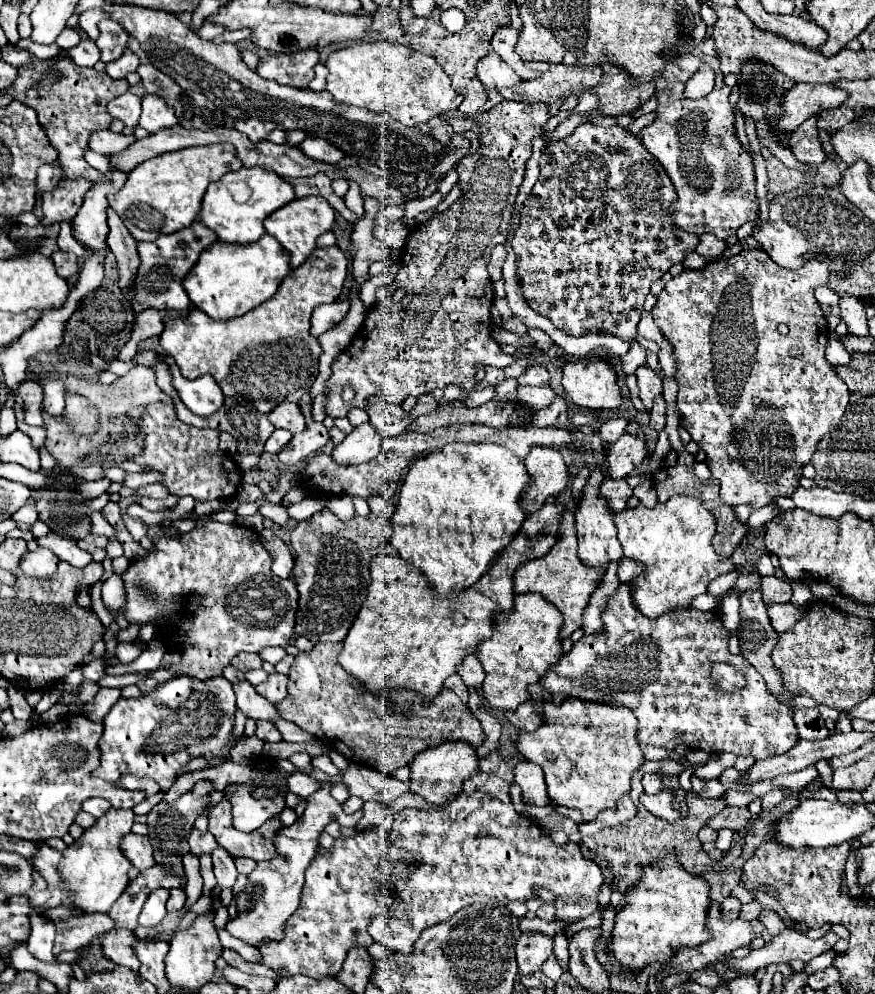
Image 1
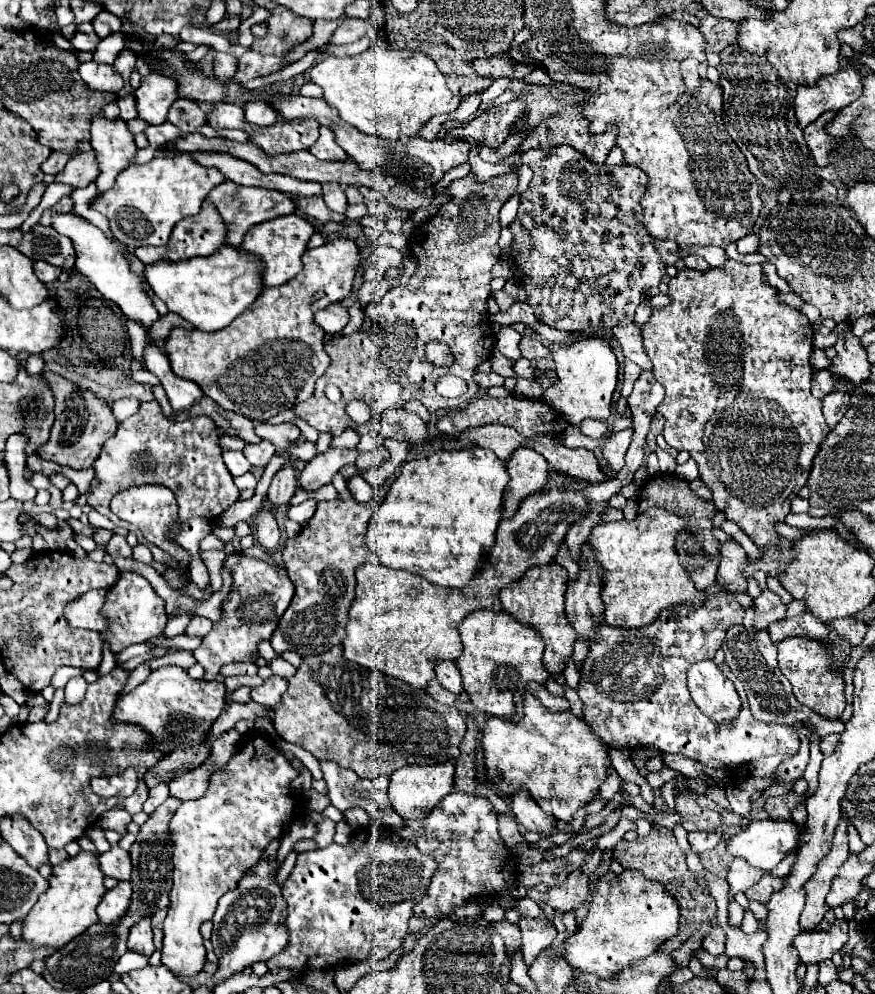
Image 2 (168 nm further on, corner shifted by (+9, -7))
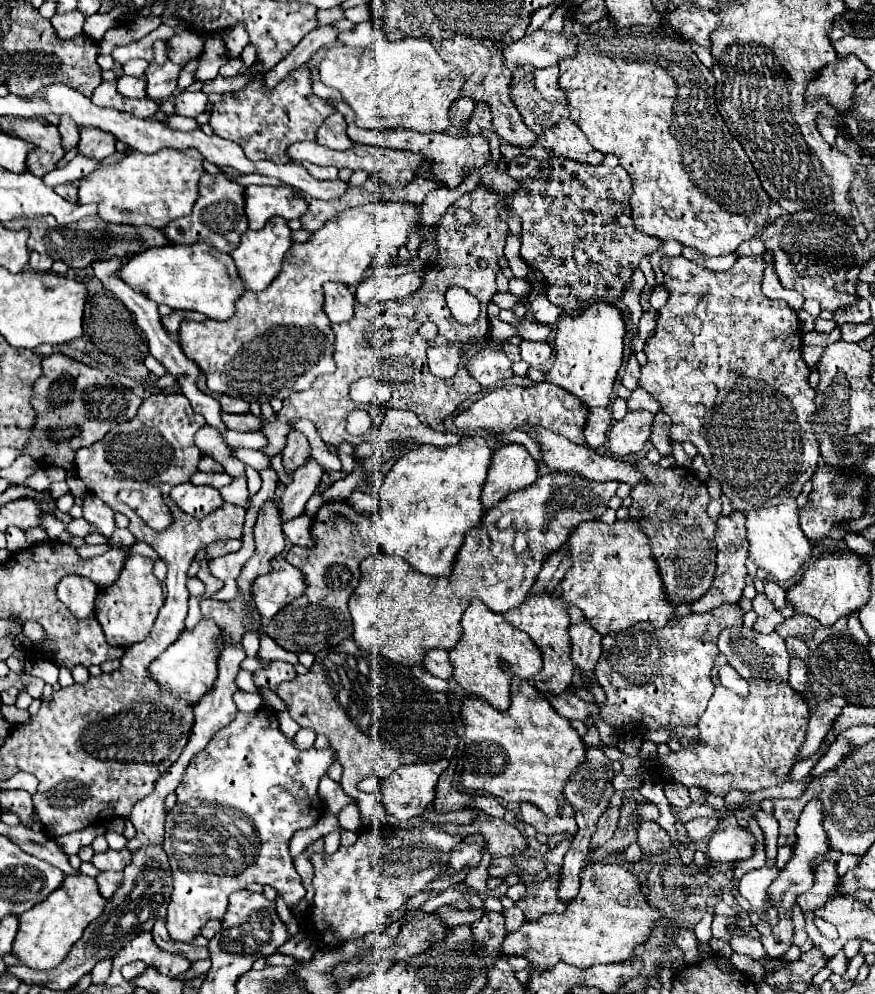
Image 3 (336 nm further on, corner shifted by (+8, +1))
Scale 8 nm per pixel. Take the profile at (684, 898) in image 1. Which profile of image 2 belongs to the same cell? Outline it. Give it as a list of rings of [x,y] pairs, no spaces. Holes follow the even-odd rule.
[[[623,870],[621,874],[605,872],[595,884],[589,914],[565,944],[563,956],[573,968],[613,978],[625,966],[653,954],[661,944],[677,936],[679,918],[681,908],[663,884],[645,878],[639,870]]]

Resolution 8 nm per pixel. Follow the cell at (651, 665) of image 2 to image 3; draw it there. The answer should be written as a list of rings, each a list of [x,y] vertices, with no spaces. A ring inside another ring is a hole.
[[[722,604],[706,614],[688,614],[684,618],[678,618],[678,620],[670,620],[664,628],[654,628],[650,622],[642,622],[642,624],[634,624],[618,634],[608,634],[602,638],[602,656],[600,656],[600,662],[596,666],[596,682],[604,688],[608,700],[604,706],[600,706],[600,716],[604,718],[604,722],[608,722],[610,726],[614,726],[616,730],[658,730],[658,728],[666,728],[666,726],[672,726],[672,732],[678,728],[678,726],[696,726],[698,722],[698,716],[702,714],[702,710],[706,710],[706,704],[712,696],[712,682],[710,682],[710,674],[712,674],[712,666],[714,666],[714,660],[718,656],[718,636],[724,628],[732,628],[732,626],[742,626],[742,618],[744,618],[744,610],[738,606],[738,604]]]

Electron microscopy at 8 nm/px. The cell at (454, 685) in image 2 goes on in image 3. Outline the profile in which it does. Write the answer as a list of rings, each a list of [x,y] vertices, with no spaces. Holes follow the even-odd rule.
[[[436,648],[436,650],[426,652],[426,658],[424,658],[422,664],[430,674],[434,674],[438,678],[448,680],[452,676],[452,668],[450,668],[450,660],[448,660],[448,652],[446,650]]]

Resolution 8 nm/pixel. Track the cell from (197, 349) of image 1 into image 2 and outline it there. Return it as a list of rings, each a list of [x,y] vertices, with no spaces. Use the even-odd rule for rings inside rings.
[[[337,238],[320,247],[307,249],[302,256],[303,270],[293,280],[265,288],[257,302],[235,318],[227,328],[217,332],[173,328],[165,340],[165,354],[169,356],[171,370],[179,378],[197,382],[205,396],[231,412],[239,412],[251,420],[269,420],[283,410],[307,400],[313,394],[315,380],[327,370],[329,356],[323,350],[323,330],[313,324],[313,314],[333,302],[341,302],[351,294],[353,276],[359,266],[359,250],[351,240]]]

